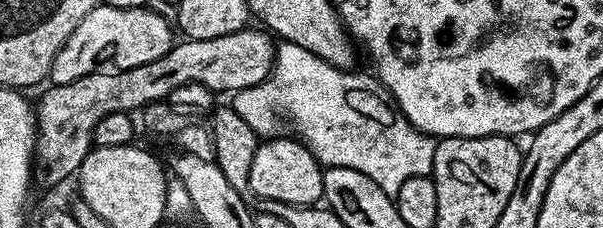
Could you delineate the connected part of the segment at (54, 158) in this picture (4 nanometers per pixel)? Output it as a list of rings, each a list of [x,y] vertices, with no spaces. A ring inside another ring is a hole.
[[[246,28],[239,32],[231,32],[227,36],[215,36],[211,40],[181,40],[174,44],[159,60],[151,60],[151,64],[139,64],[139,68],[127,68],[111,74],[92,74],[79,80],[71,80],[71,84],[50,85],[49,91],[35,102],[37,115],[37,145],[35,147],[35,178],[45,186],[53,186],[64,180],[68,174],[76,175],[81,169],[83,160],[88,156],[93,141],[93,129],[103,120],[103,116],[111,116],[111,112],[137,112],[153,102],[168,99],[169,94],[183,85],[205,85],[212,92],[229,90],[236,92],[258,86],[273,72],[273,56],[275,42],[264,29]]]

